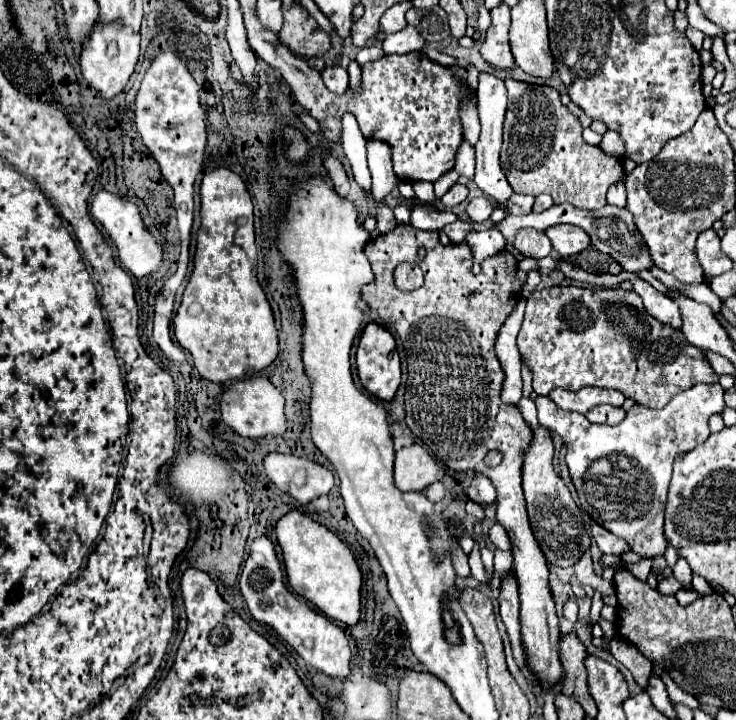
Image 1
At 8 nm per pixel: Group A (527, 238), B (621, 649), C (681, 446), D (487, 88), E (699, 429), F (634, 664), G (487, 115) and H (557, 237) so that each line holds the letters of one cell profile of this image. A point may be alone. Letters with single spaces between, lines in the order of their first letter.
A
B F
C E
D G
H

